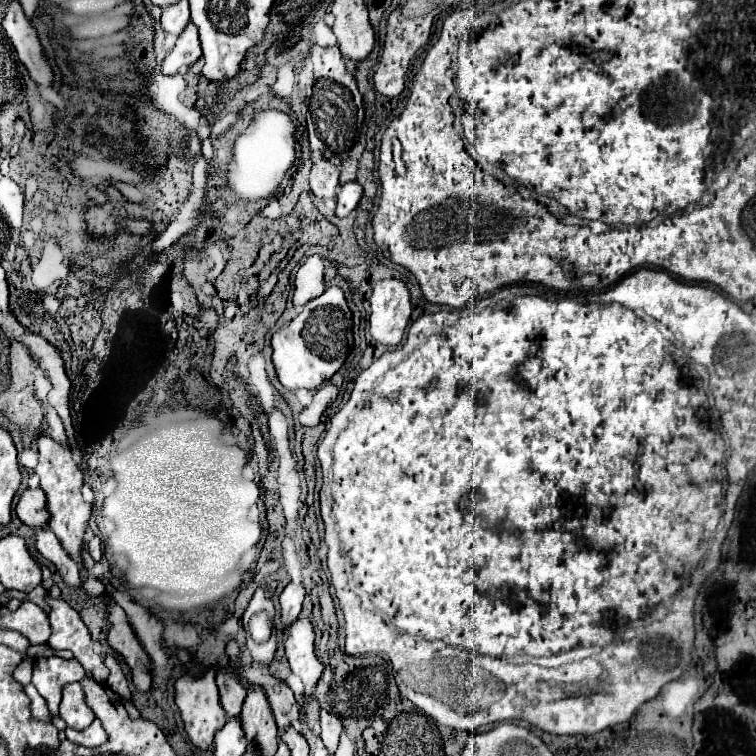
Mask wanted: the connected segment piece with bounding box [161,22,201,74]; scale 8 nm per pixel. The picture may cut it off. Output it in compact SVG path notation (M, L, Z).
M193 22L185 26L181 36L177 38L173 50L167 54L167 58L161 64L163 74L179 74L187 70L197 58L201 58L201 46L199 46L199 34Z

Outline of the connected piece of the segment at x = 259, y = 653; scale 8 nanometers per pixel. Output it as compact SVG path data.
M247 638L247 648L249 648L249 654L253 656L255 662L259 664L269 664L273 658L275 658L275 648L277 648L277 640L267 640L267 642L253 642L251 638Z

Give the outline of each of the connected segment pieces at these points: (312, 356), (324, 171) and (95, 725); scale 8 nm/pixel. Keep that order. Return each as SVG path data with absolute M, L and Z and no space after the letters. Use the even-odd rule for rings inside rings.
M339 286L327 288L319 298L307 302L303 312L297 314L289 322L289 326L277 330L271 336L271 348L273 348L271 360L273 360L279 382L287 390L319 388L325 380L329 380L343 366L347 354L351 352L353 348L351 326L353 326L351 310ZM329 332L331 332L331 338L323 338L323 334L329 334Z
M315 158L309 174L309 186L315 196L335 196L339 186L339 166L325 158Z
M97 718L85 730L67 728L65 734L67 734L67 740L71 740L79 746L99 746L99 744L103 744L103 740L107 740L107 734L103 732L103 726Z

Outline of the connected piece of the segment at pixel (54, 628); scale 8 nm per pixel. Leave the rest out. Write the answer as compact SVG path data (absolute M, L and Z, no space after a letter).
M45 596L45 602L49 604L49 624L51 624L51 636L47 644L55 650L71 650L73 656L81 662L87 674L99 684L107 680L107 668L103 664L103 656L93 652L93 640L83 624L81 616L59 598Z

